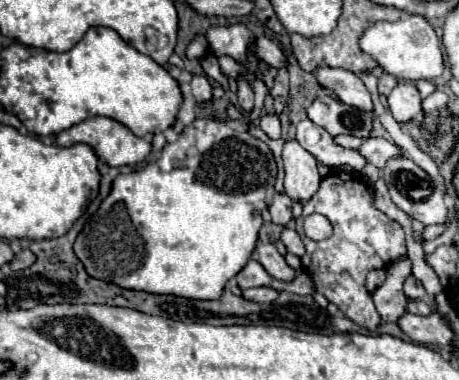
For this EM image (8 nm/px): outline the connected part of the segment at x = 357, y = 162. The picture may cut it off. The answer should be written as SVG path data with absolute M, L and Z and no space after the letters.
M304 119L296 125L296 141L308 153L312 153L320 165L326 165L326 167L350 165L356 171L362 171L362 167L366 165L366 159L362 159L362 155L358 155L358 151L334 145L332 137L326 135L326 131L322 131L322 127L310 123L310 119Z

